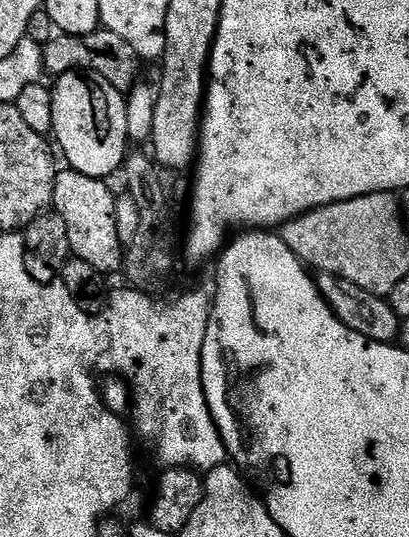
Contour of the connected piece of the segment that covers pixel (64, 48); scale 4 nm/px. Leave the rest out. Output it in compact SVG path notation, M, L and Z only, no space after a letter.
M103 27L94 30L90 35L66 33L53 36L52 40L42 47L42 53L44 72L53 78L61 77L63 73L87 71L102 75L102 79L106 79L110 87L121 91L128 91L137 83L142 68L140 56L134 51L134 47L130 47L126 39L121 39L119 35L114 35Z

